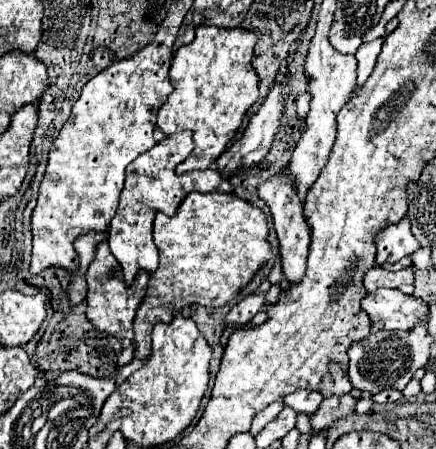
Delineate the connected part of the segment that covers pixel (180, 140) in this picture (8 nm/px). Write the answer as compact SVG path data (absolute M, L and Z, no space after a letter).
M184 130L180 134L166 136L164 140L156 142L148 152L138 156L128 168L126 168L126 184L120 194L118 210L110 222L110 252L116 256L124 270L124 280L132 282L136 272L140 268L154 272L158 268L158 258L154 258L154 242L152 242L152 222L154 222L154 210L162 210L166 214L174 214L180 200L196 190L196 192L214 192L224 182L224 176L216 168L208 168L204 172L186 172L176 174L176 166L192 152L192 132Z

